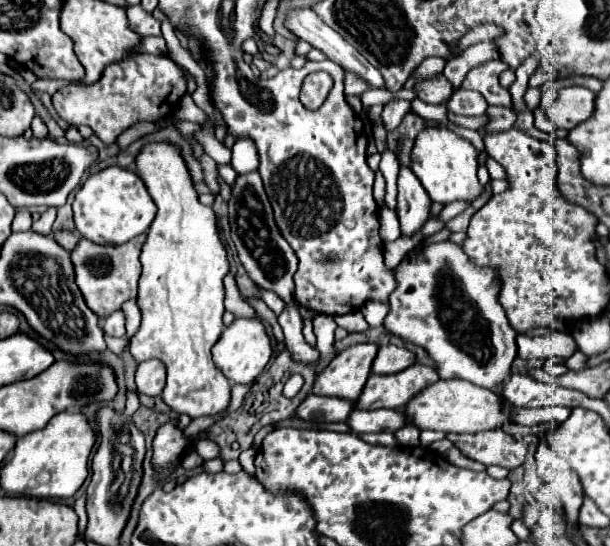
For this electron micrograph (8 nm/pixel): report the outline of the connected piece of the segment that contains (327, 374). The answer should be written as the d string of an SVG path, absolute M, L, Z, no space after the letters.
M351 345L343 349L317 377L313 383L313 395L337 395L339 399L355 401L371 373L371 363L377 355L377 345Z

